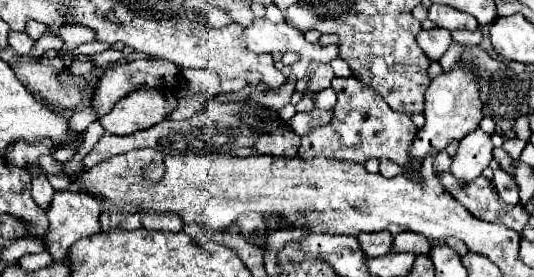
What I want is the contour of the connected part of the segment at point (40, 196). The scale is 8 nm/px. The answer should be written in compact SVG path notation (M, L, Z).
M39 175L39 177L33 179L33 189L31 189L31 193L33 193L33 201L35 201L43 211L47 211L47 207L51 205L51 199L53 199L55 189L49 185L49 181L47 181L45 175Z

